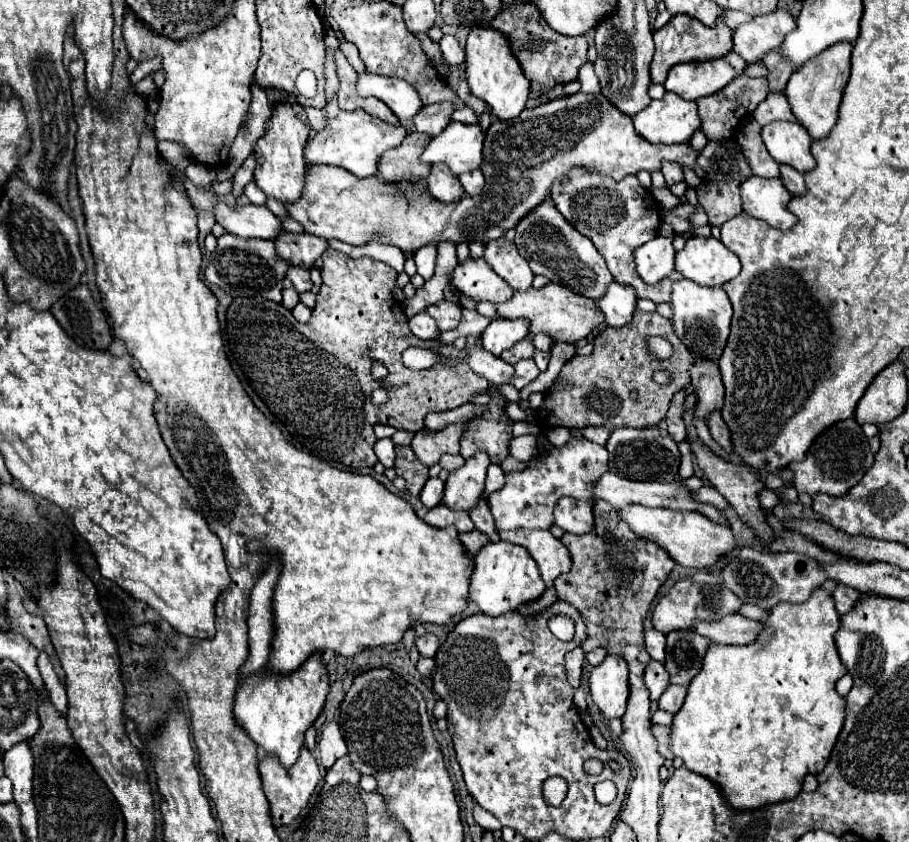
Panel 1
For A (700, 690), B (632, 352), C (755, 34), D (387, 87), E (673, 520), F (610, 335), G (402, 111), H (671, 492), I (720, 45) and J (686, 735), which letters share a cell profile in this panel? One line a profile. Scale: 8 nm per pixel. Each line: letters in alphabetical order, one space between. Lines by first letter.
A J
B F
C
D G
E
H
I

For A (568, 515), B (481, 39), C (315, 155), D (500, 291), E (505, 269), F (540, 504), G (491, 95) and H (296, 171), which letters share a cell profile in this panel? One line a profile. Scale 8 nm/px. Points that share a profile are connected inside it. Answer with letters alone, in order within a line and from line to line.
A
B G
C
D
E
F
H

